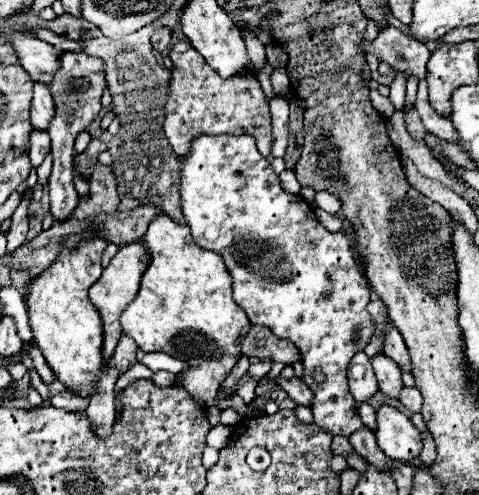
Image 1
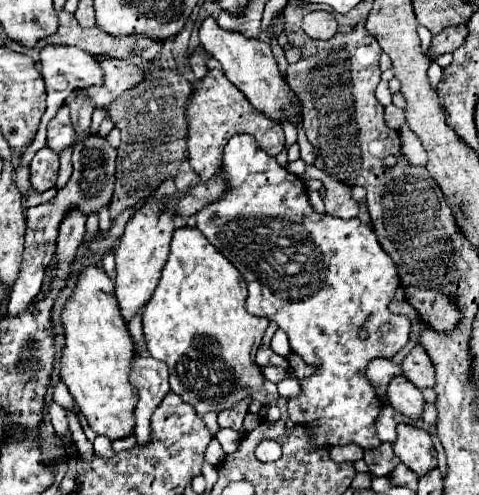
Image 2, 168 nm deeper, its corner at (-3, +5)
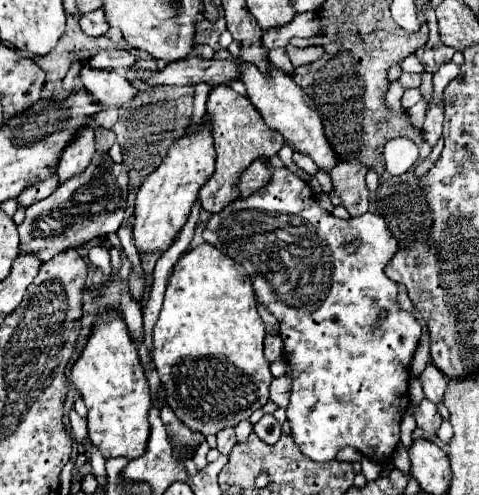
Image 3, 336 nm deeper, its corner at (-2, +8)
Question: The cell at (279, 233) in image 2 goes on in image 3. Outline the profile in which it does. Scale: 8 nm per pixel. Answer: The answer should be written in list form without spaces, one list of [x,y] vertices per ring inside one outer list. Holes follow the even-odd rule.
[[[260,158],[260,160],[268,166],[268,170],[272,174],[270,182],[266,186],[262,186],[260,190],[256,190],[252,196],[230,202],[222,212],[210,214],[210,220],[204,228],[204,240],[208,244],[212,244],[214,248],[218,248],[220,252],[224,252],[226,256],[230,256],[234,262],[244,266],[244,270],[252,278],[252,288],[254,288],[256,302],[262,304],[280,322],[280,338],[284,340],[284,360],[288,362],[288,368],[290,368],[288,374],[294,378],[292,380],[292,390],[290,390],[290,404],[286,408],[286,416],[288,416],[288,422],[290,422],[290,428],[292,428],[292,438],[298,444],[298,448],[302,450],[302,454],[308,456],[314,462],[328,462],[328,460],[334,460],[336,454],[342,448],[352,446],[360,454],[364,454],[366,458],[370,458],[374,462],[384,460],[384,464],[386,464],[390,460],[390,454],[394,452],[398,440],[400,440],[400,420],[402,420],[402,416],[406,412],[406,406],[408,406],[408,366],[410,366],[412,354],[416,350],[420,332],[422,332],[416,318],[410,312],[404,312],[404,310],[398,308],[398,304],[396,304],[398,284],[384,274],[386,264],[398,252],[398,244],[392,238],[392,234],[390,234],[390,230],[388,230],[388,226],[386,226],[386,222],[380,214],[366,212],[358,218],[348,218],[348,220],[336,218],[336,216],[332,216],[330,212],[326,212],[318,206],[318,202],[314,198],[314,192],[310,190],[310,186],[304,180],[300,180],[288,168],[274,168],[268,158]],[[288,244],[300,244],[300,246],[308,248],[308,252],[282,252],[282,248],[286,248]],[[380,310],[386,310],[386,318],[378,322]]]

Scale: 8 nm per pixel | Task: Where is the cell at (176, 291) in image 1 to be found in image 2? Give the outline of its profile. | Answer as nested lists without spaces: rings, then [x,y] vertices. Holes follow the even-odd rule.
[[[197,227],[175,229],[171,241],[171,255],[163,267],[161,281],[143,309],[143,333],[145,345],[151,357],[167,363],[169,367],[169,385],[185,403],[189,403],[199,417],[209,411],[221,413],[233,409],[245,397],[251,397],[265,383],[261,367],[255,363],[255,353],[261,345],[261,337],[269,325],[267,319],[249,315],[245,309],[247,299],[247,281],[229,263]]]

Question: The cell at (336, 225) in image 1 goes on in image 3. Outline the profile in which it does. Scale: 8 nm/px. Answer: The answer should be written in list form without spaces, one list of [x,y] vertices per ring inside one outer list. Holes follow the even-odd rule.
[[[336,164],[330,172],[332,190],[342,200],[342,206],[350,216],[360,216],[368,210],[368,190],[366,190],[366,166],[362,164]]]

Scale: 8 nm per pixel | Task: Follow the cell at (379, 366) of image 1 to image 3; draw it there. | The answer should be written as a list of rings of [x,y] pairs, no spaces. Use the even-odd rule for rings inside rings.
[[[424,398],[422,402],[418,402],[418,404],[412,404],[412,402],[410,402],[408,412],[414,414],[416,424],[418,424],[422,430],[426,430],[426,432],[430,432],[430,434],[436,434],[440,422],[442,422],[442,416],[438,414],[434,402],[430,402],[430,400],[426,400],[426,398]]]

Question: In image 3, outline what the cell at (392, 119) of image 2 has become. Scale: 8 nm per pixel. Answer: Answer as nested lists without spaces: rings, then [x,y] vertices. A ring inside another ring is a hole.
[[[394,82],[388,92],[386,92],[386,106],[392,110],[392,112],[402,112],[402,106],[400,106],[400,98],[402,98],[402,92],[406,88],[400,86],[398,82]]]

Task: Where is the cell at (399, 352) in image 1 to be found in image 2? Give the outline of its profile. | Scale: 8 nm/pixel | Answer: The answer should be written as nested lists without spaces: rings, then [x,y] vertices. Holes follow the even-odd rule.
[[[417,345],[409,355],[407,359],[403,361],[403,371],[405,371],[405,377],[419,389],[425,389],[425,387],[435,387],[435,367],[425,351],[425,347]]]

